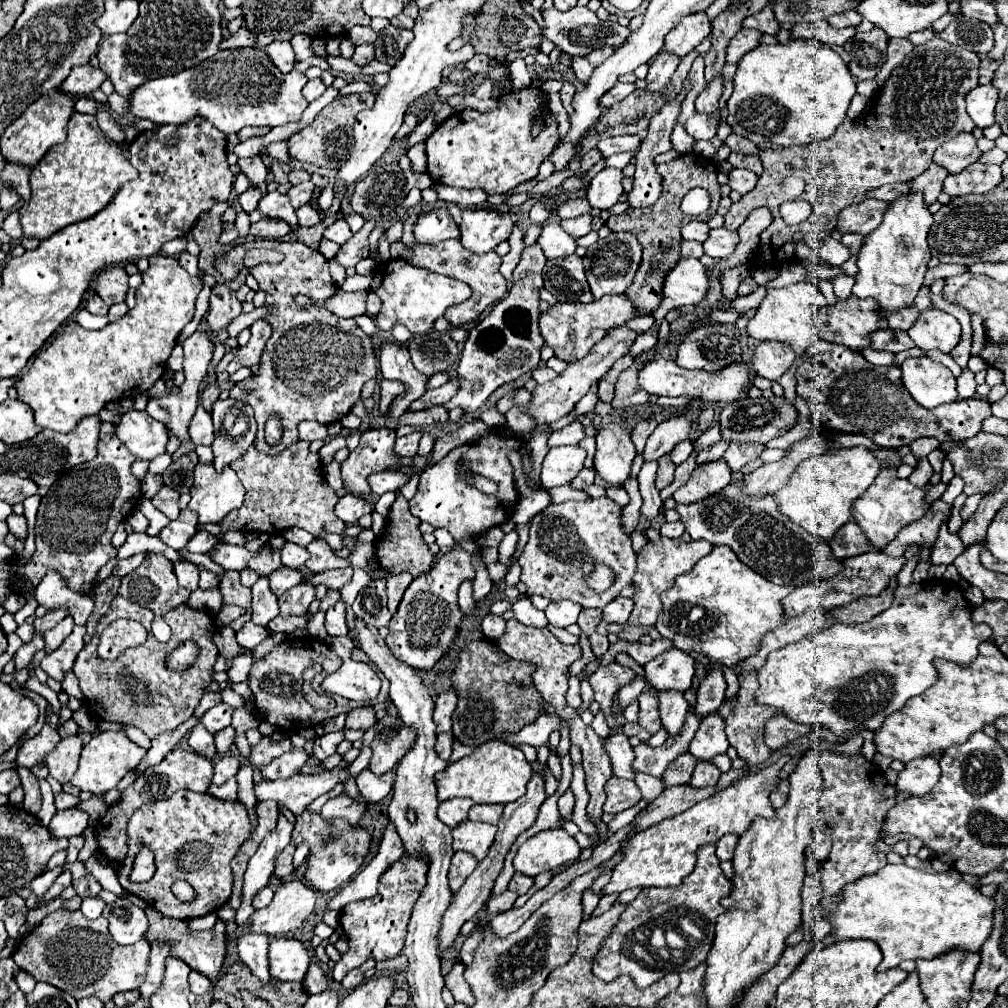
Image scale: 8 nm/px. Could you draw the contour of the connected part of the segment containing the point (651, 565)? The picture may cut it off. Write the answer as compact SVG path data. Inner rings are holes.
M660 537L658 541L648 541L642 551L638 553L638 565L636 565L636 573L632 579L632 585L636 587L636 593L632 595L634 601L634 609L632 615L628 619L628 625L646 625L652 627L656 623L658 613L662 611L662 603L660 603L660 593L666 591L668 587L674 585L674 579L682 573L692 571L692 567L712 551L712 545L706 541L682 541L682 539L668 539L668 537Z

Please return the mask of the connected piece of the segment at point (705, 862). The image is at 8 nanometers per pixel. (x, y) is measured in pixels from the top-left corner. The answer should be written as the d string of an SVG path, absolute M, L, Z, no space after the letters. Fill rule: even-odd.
M700 845L698 861L692 875L684 877L684 881L678 887L642 889L640 895L626 905L616 927L604 939L600 951L594 955L592 973L602 981L614 981L618 975L630 973L638 987L648 987L670 971L682 973L700 965L702 961L706 961L706 955L712 947L716 917L724 911L720 899L724 899L730 893L730 889L732 887L720 869L720 861L716 859L714 845ZM654 923L668 933L666 937L670 941L672 937L678 937L678 945L674 945L676 949L646 949L648 937L644 933L644 927L654 927Z

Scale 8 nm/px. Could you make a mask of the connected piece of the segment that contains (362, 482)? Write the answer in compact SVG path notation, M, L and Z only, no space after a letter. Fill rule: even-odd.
M374 427L360 435L360 445L350 451L342 463L344 487L354 495L368 495L368 475L384 471L392 465L410 465L412 459L394 455L396 433L388 427Z

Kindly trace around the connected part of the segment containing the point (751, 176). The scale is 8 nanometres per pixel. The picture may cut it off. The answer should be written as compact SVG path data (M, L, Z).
M732 169L728 173L728 177L730 177L730 181L728 181L730 189L738 191L740 195L750 193L756 187L756 181L758 181L758 175L748 171L748 169Z

